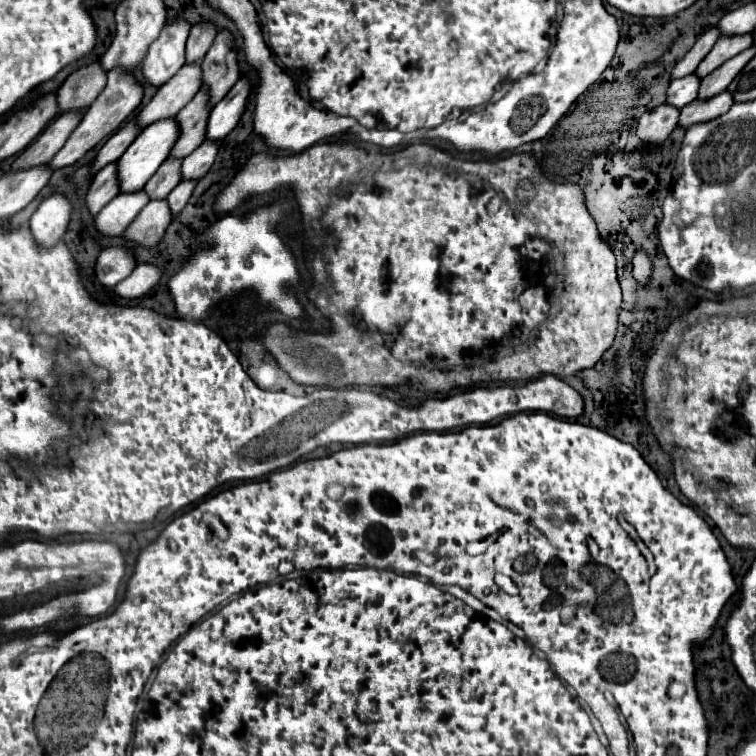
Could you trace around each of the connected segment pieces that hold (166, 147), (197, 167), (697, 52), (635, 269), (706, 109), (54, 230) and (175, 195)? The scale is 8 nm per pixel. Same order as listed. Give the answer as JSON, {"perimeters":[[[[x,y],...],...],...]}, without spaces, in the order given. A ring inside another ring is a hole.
{"perimeters":[[[[168,117],[168,121],[156,121],[150,125],[150,129],[142,129],[136,141],[118,159],[120,191],[142,189],[162,161],[170,155],[174,137],[178,137],[178,125],[174,125],[174,117]]],[[[204,141],[182,161],[182,179],[200,179],[212,167],[220,141]]],[[[718,27],[708,29],[708,31],[694,43],[694,47],[686,53],[686,57],[676,63],[676,67],[672,69],[672,79],[678,79],[678,77],[684,77],[684,75],[694,73],[696,67],[700,65],[700,61],[710,53],[710,49],[714,47],[714,43],[718,41],[718,37],[720,37]]],[[[642,249],[634,251],[632,261],[630,261],[630,267],[632,267],[632,277],[634,277],[634,281],[638,285],[648,285],[650,283],[654,265],[652,265],[652,259],[648,257],[646,251],[642,251]]],[[[726,89],[724,93],[718,93],[718,97],[710,97],[710,101],[698,101],[694,99],[692,103],[684,105],[680,111],[680,125],[690,127],[692,123],[700,121],[710,121],[720,115],[724,115],[734,101],[730,101],[730,91]]],[[[54,193],[40,203],[30,217],[30,231],[42,247],[52,247],[68,229],[72,217],[72,203],[64,193]]],[[[180,181],[180,183],[176,185],[176,189],[168,195],[168,203],[170,203],[172,213],[178,213],[178,211],[184,209],[184,205],[188,203],[188,199],[190,199],[196,183],[198,183],[198,181]]]]}

